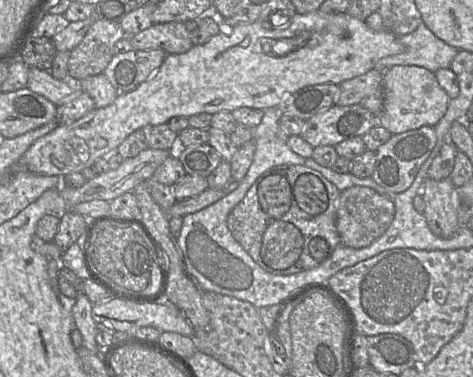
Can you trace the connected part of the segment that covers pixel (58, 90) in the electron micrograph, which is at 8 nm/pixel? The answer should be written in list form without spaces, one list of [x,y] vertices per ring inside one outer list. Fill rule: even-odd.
[[[30,67],[27,88],[45,97],[56,106],[68,103],[84,92],[71,80],[56,79],[49,71],[36,67]]]

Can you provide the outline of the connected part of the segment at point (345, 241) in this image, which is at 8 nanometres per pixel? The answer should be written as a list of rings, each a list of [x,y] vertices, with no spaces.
[[[353,186],[341,191],[336,211],[336,227],[341,244],[355,249],[369,246],[387,230],[394,215],[394,202],[369,187]]]

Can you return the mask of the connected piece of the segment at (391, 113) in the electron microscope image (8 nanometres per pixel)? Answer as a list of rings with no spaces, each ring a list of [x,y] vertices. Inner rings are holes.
[[[395,65],[383,73],[383,109],[378,124],[392,135],[422,126],[435,126],[447,111],[450,97],[439,85],[435,74],[420,66]]]

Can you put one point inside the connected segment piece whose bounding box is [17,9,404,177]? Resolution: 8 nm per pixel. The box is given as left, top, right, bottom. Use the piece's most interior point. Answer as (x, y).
(236, 68)

